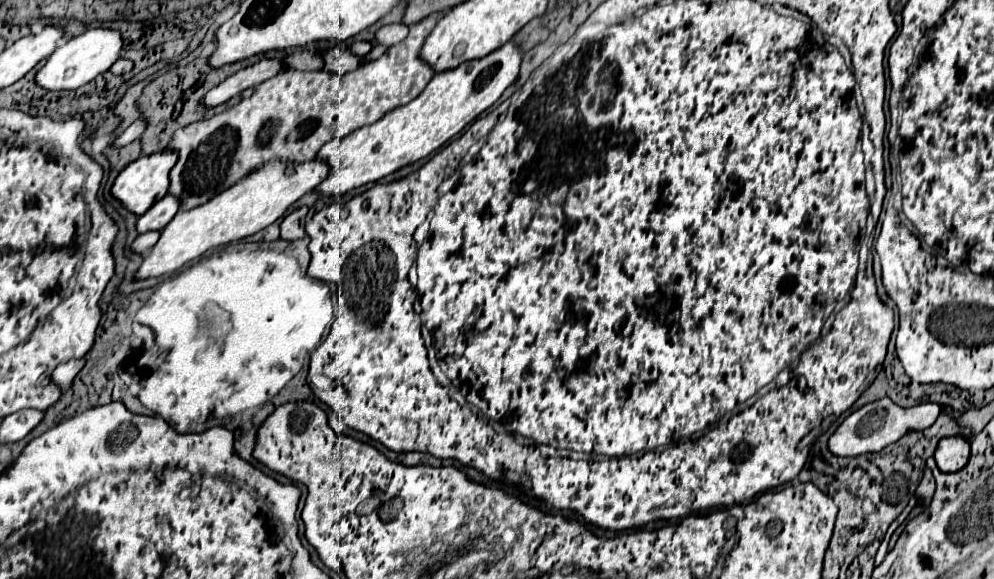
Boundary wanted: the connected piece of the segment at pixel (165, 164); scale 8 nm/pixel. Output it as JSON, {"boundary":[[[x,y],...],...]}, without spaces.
{"boundary":[[[165,150],[161,154],[153,154],[153,156],[141,156],[139,160],[131,162],[117,176],[117,180],[111,186],[111,196],[115,200],[119,200],[135,216],[145,214],[157,200],[161,200],[167,194],[167,188],[169,188],[169,170],[173,168],[175,162],[177,162],[177,154],[173,154],[169,150]]]}

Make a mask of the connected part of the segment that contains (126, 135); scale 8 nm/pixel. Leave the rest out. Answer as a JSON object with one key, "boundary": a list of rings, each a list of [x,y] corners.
{"boundary":[[[135,120],[135,122],[133,122],[121,136],[117,136],[117,138],[113,140],[113,146],[115,146],[115,148],[119,148],[119,146],[127,146],[129,142],[133,142],[133,140],[139,138],[141,130],[145,130],[145,122]]]}

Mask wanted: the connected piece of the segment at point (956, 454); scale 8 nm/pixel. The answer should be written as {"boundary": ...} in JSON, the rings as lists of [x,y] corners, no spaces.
{"boundary":[[[961,436],[941,438],[935,450],[935,462],[941,472],[959,472],[969,460],[969,442]]]}

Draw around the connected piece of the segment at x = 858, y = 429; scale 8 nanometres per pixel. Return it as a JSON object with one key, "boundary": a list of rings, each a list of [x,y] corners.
{"boundary":[[[883,398],[883,400],[877,400],[877,402],[865,404],[863,408],[849,414],[839,424],[839,428],[831,434],[827,448],[829,448],[831,454],[841,456],[841,458],[853,458],[853,456],[867,454],[867,452],[879,452],[885,446],[895,444],[897,440],[901,440],[909,432],[919,432],[919,430],[929,428],[937,420],[939,412],[941,412],[941,406],[933,404],[933,402],[919,404],[919,406],[913,406],[913,408],[899,408],[889,398]]]}

